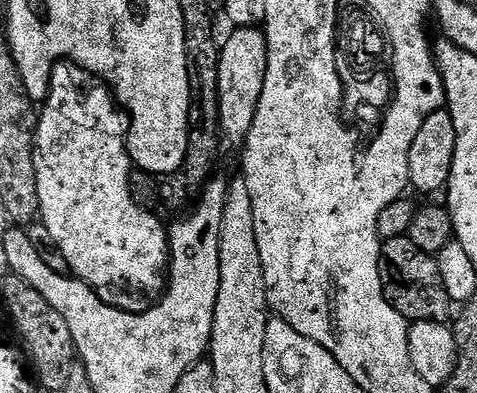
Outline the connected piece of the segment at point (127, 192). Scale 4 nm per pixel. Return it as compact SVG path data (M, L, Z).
M60 62L55 65L54 70L51 71L51 86L48 89L46 101L38 113L35 130L35 169L37 170L39 216L41 221L43 220L44 226L47 227L48 234L55 239L55 244L59 247L59 252L63 255L64 262L71 267L68 268L70 275L85 281L85 283L90 284L96 290L115 287L140 288L143 292L151 292L154 288L160 287L159 289L162 289L164 287L163 275L166 277L169 272L169 228L166 223L163 225L155 217L156 213L154 211L141 207L135 201L135 196L131 193L133 165L131 163L131 154L127 150L128 135L128 113L121 107L116 93L112 91L108 81L102 75L96 74L92 69L74 62Z

